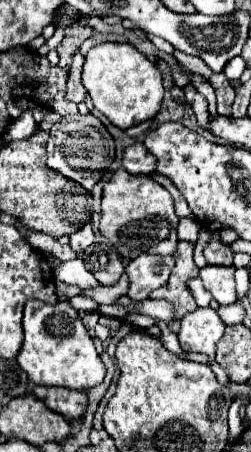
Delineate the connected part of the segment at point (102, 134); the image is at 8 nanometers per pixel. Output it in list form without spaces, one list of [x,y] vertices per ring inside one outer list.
[[[72,116],[72,118],[60,118],[52,128],[50,128],[50,138],[46,144],[48,150],[48,168],[56,170],[56,174],[64,178],[72,178],[72,182],[78,182],[84,186],[88,192],[98,180],[82,180],[78,178],[78,172],[104,172],[110,168],[114,160],[114,140],[108,134],[108,130],[102,126],[102,122],[92,116]]]

